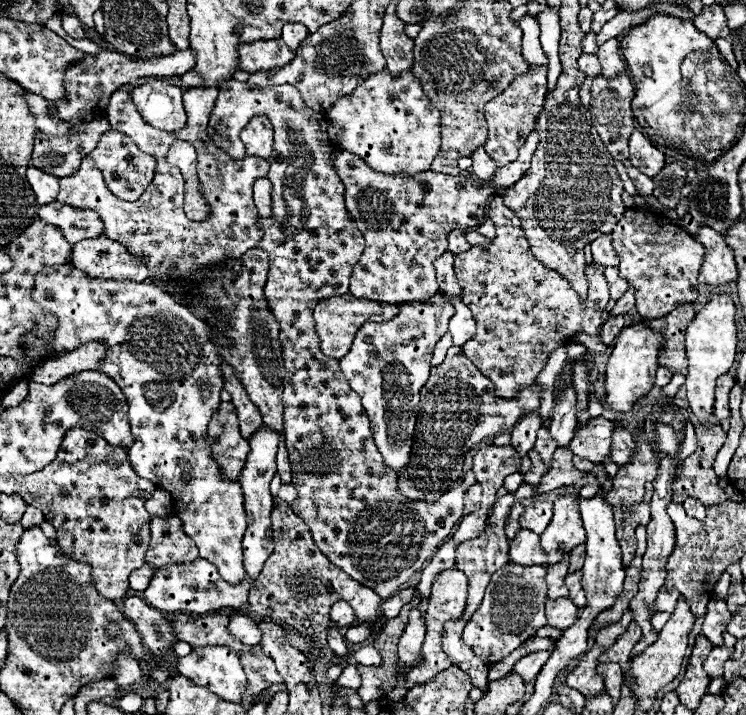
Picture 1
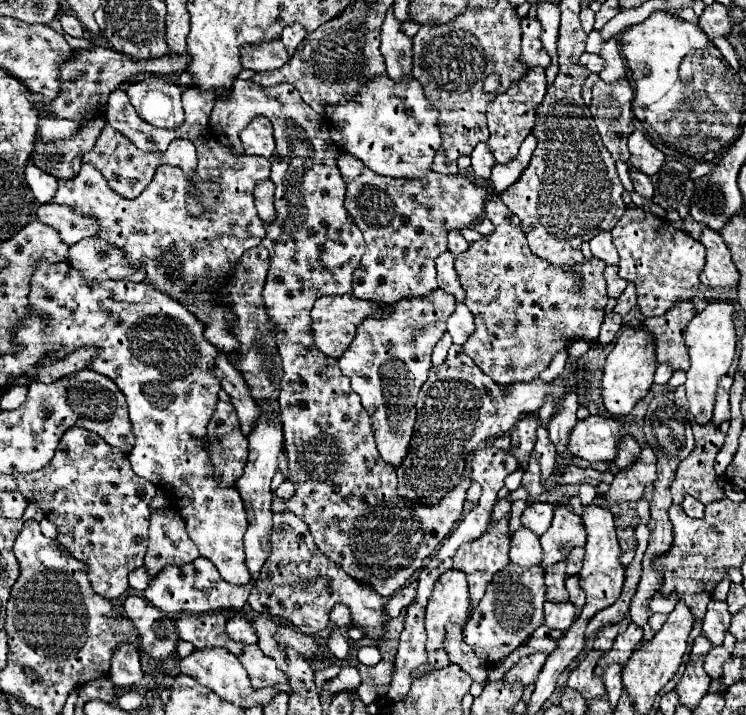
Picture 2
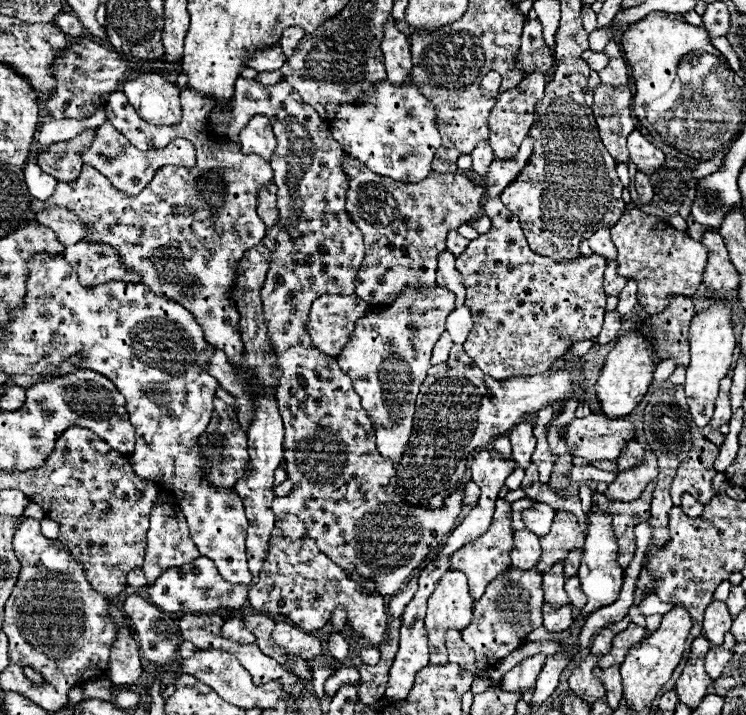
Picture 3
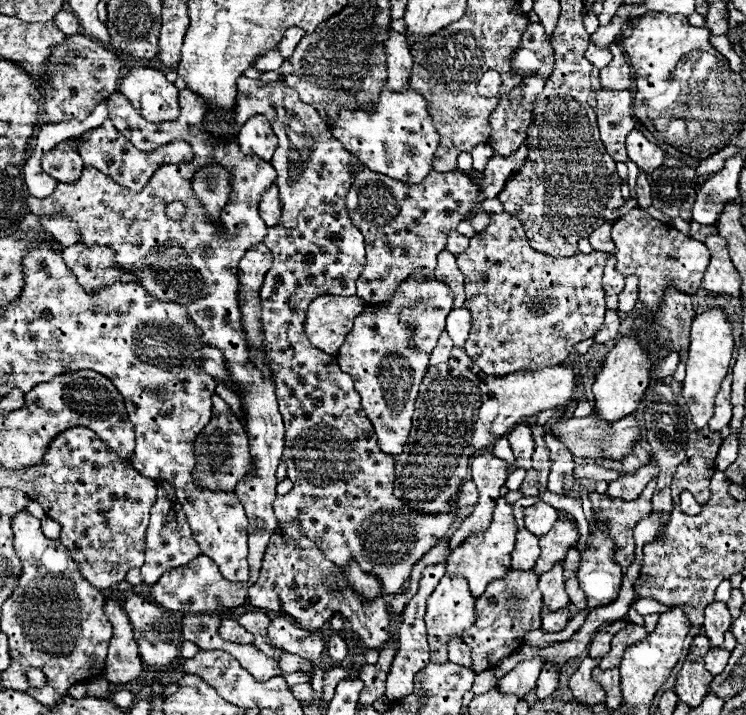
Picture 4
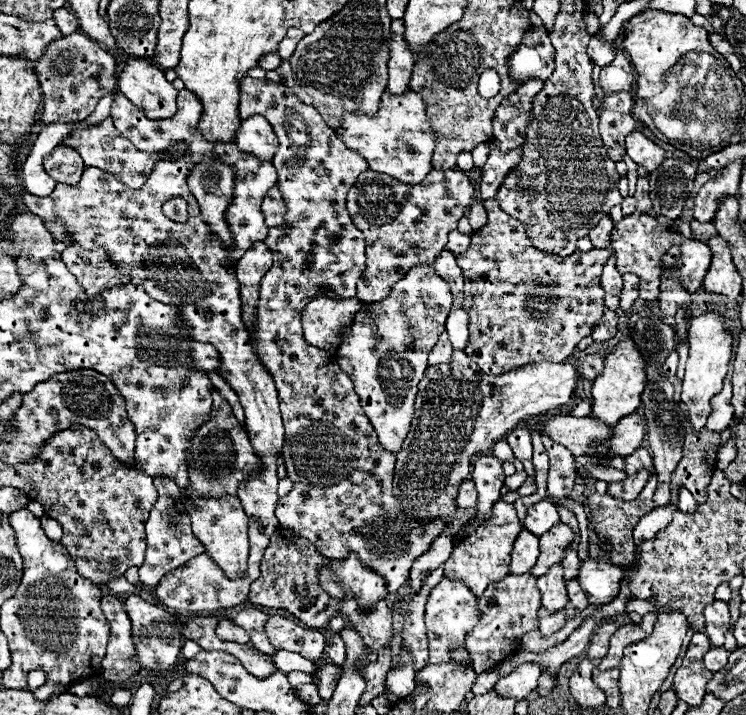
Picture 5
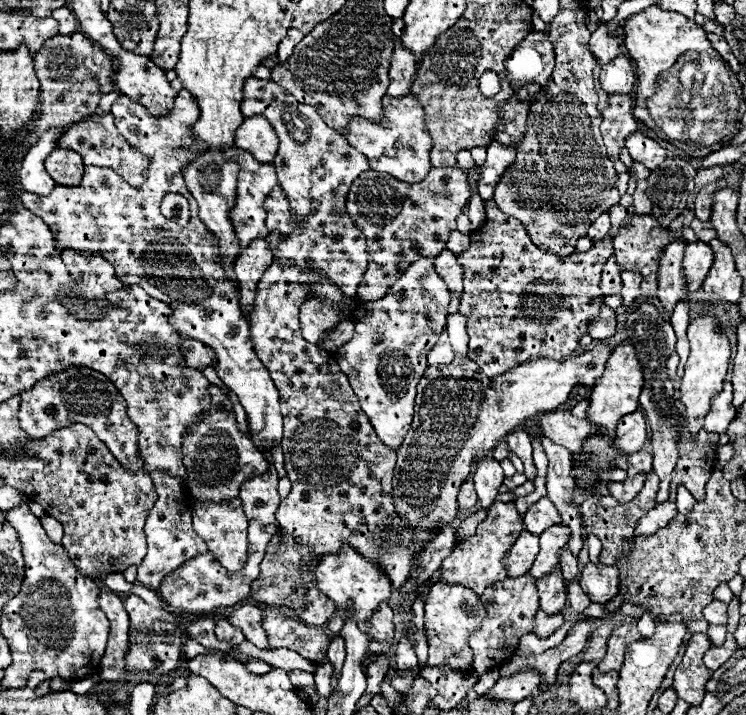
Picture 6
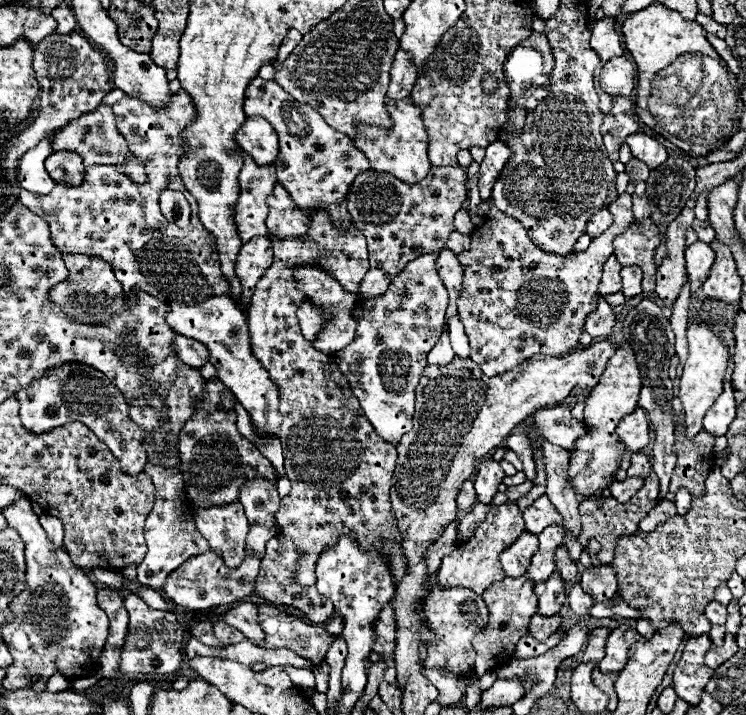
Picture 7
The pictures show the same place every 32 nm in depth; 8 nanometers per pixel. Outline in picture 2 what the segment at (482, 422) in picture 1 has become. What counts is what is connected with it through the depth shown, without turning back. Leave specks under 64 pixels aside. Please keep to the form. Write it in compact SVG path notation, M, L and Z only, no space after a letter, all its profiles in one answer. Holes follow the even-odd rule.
M452 346L444 364L432 366L430 376L420 388L416 404L416 424L408 456L398 472L398 494L422 504L438 504L444 494L456 488L464 478L464 460L468 452L476 450L490 436L500 436L512 430L522 416L538 412L546 394L562 398L568 392L566 378L558 376L552 384L540 378L528 384L514 384L510 394L502 394L498 384L476 368L476 364L462 352L462 346Z

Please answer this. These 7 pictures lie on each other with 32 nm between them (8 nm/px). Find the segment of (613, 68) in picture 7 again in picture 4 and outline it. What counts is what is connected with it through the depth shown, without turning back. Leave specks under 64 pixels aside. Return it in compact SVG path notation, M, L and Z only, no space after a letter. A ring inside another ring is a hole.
M616 42L608 44L608 50L612 54L612 62L600 70L600 82L604 88L610 90L628 90L632 88L632 70Z

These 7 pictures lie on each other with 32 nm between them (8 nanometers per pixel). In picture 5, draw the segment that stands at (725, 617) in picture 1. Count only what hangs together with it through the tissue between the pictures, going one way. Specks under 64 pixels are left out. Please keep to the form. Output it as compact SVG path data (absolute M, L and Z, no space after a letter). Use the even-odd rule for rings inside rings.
M714 600L704 608L706 616L706 636L710 638L712 646L722 646L724 644L724 634L730 628L730 612L728 604Z

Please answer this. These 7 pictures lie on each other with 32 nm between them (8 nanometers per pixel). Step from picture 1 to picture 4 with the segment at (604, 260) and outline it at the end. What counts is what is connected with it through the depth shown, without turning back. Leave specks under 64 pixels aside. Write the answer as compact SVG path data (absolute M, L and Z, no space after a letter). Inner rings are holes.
M602 224L600 228L596 228L592 234L590 234L590 246L592 246L592 250L596 250L596 252L606 252L608 256L614 256L616 252L614 252L614 244L612 244L612 240L610 240L610 228L612 228L612 224Z

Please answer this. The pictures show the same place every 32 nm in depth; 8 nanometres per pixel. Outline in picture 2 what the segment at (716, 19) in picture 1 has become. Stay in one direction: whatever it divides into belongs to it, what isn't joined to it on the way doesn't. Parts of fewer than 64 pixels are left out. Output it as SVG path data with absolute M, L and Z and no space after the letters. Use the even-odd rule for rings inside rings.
M710 4L704 8L702 16L698 16L698 26L714 40L720 36L728 36L730 34L730 20L728 20L728 12L724 4Z

